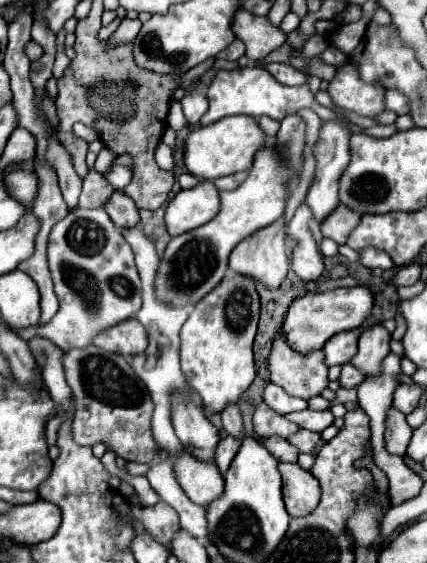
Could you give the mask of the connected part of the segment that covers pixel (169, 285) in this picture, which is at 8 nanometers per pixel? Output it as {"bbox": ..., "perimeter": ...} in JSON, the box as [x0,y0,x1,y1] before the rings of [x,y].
{"bbox":[154,148,294,308],"perimeter":[[[262,148],[256,154],[248,178],[232,192],[220,190],[220,212],[208,224],[184,232],[168,242],[154,280],[156,298],[170,306],[184,308],[196,304],[216,288],[224,278],[232,248],[258,228],[264,228],[282,216],[288,194],[286,186],[292,176],[294,172],[284,164],[284,160],[280,160],[280,156],[276,156],[276,152],[272,152],[272,148]]]}

